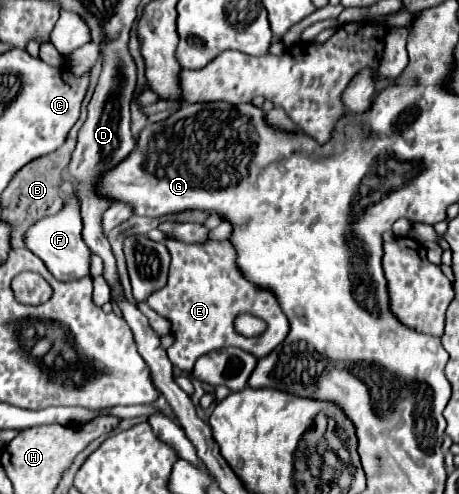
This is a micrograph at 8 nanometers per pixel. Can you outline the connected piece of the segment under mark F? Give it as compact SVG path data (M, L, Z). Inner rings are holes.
M72 181L62 183L62 193L66 193L64 209L58 215L45 217L32 225L26 233L26 247L44 261L44 265L56 279L74 281L74 279L90 275L92 251L88 249L88 245L84 245L84 239L82 239L82 219L80 219L78 197L74 195ZM32 237L36 237L36 239L32 239Z

